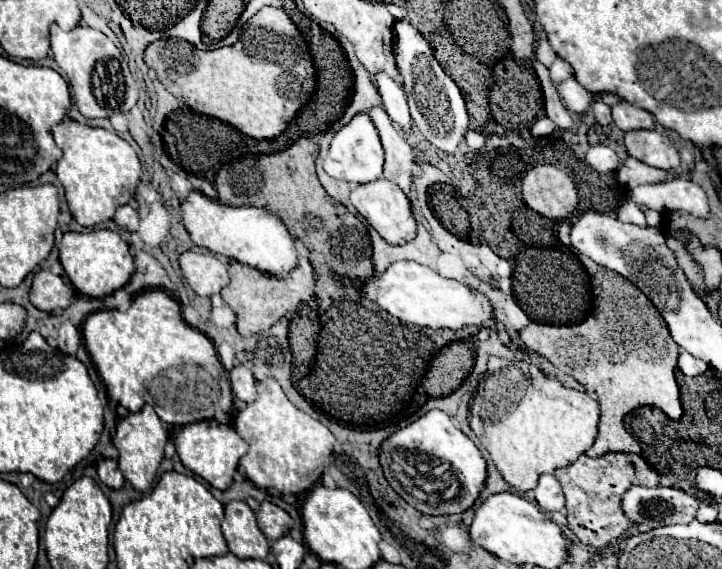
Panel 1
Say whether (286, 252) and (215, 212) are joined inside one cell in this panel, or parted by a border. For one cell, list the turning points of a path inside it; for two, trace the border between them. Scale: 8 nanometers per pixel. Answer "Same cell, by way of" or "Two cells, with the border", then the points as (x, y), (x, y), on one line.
Same cell, by way of (247, 234)

